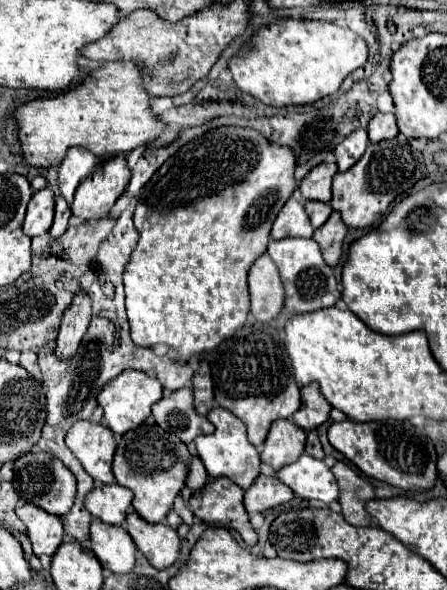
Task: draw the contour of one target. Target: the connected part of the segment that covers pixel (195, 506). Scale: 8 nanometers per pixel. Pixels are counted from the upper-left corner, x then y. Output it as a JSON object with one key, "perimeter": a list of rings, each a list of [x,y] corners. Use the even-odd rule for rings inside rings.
{"perimeter":[[[213,479],[205,489],[195,491],[189,509],[207,525],[219,525],[237,531],[247,545],[257,545],[257,533],[243,507],[243,489],[231,479]]]}

